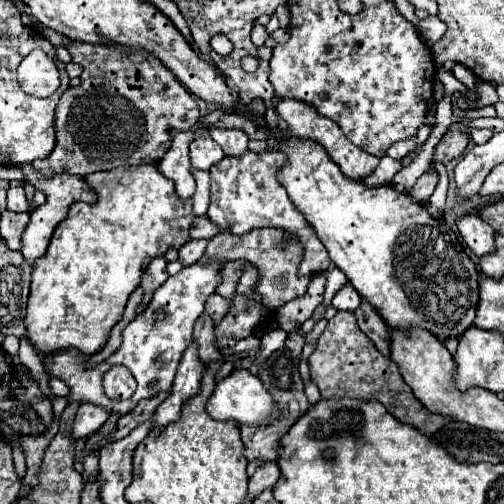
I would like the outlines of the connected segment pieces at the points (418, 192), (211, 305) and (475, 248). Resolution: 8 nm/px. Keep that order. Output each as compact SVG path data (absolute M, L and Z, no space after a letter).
M429 169L427 173L423 173L423 175L417 179L417 183L415 183L415 187L409 191L409 195L411 195L415 201L423 203L423 201L429 199L431 193L435 191L437 181L439 181L439 173L437 173L435 169Z
M211 295L209 301L207 301L207 305L205 305L205 313L209 313L215 323L219 323L221 317L225 317L225 313L229 311L229 305L231 303L227 299L223 299L219 295Z
M469 213L469 215L461 217L461 219L457 221L457 229L459 229L461 237L465 239L467 247L469 247L475 255L483 257L483 255L491 253L493 241L495 241L495 231L493 231L491 225L487 225L479 215Z

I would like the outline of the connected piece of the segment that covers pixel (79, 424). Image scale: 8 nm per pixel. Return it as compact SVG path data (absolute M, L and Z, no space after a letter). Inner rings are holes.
M85 403L77 409L75 423L73 423L73 439L87 439L95 433L109 417L109 411L95 403Z

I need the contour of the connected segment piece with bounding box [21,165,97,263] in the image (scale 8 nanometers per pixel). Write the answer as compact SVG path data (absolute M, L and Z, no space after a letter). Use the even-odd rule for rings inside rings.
M21 165L21 169L23 169L25 177L33 183L33 187L35 187L35 189L41 189L41 191L47 195L45 205L39 205L39 207L35 207L35 209L31 211L31 219L29 219L27 229L25 229L25 233L23 233L23 249L21 249L21 253L23 253L23 257L27 257L29 263L33 263L37 257L45 255L47 245L49 245L49 241L51 241L51 235L53 235L55 227L67 217L69 207L71 207L75 201L85 201L85 203L91 203L91 205L93 205L93 203L97 201L97 193L89 189L89 185L85 183L83 177L59 175L59 177L55 177L55 179L45 179L45 177L35 175L35 169L31 169L31 165Z

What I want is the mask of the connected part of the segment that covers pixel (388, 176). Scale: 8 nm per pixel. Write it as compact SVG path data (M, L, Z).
M383 157L379 167L365 179L365 183L367 185L385 185L387 183L389 185L391 179L395 177L395 173L401 171L401 169L403 169L403 165L399 161L391 159L391 157Z

